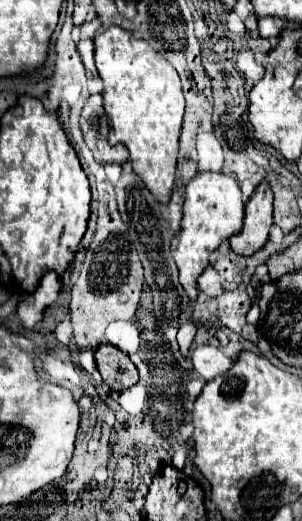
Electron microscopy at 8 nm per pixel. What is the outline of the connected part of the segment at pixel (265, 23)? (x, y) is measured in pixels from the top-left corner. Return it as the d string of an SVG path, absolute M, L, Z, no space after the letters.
M274 16L258 18L258 32L260 32L262 38L276 38L276 36L280 36L284 26L286 26L286 20L282 20L282 18L274 18Z

